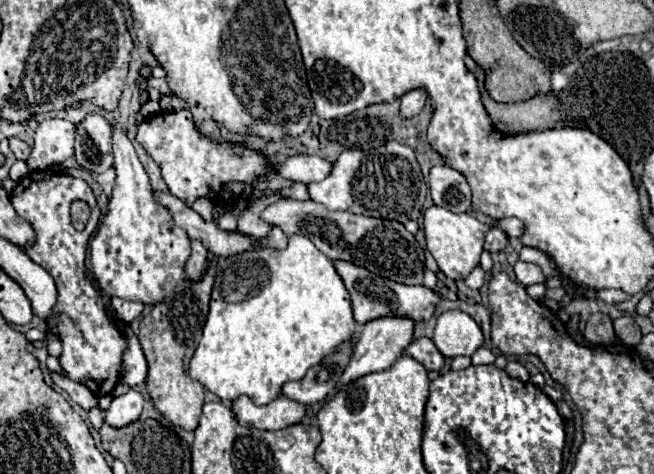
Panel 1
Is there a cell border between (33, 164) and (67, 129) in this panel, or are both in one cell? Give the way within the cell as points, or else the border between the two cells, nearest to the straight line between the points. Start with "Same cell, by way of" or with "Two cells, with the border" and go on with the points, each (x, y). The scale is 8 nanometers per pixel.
Same cell, by way of (47, 146)

